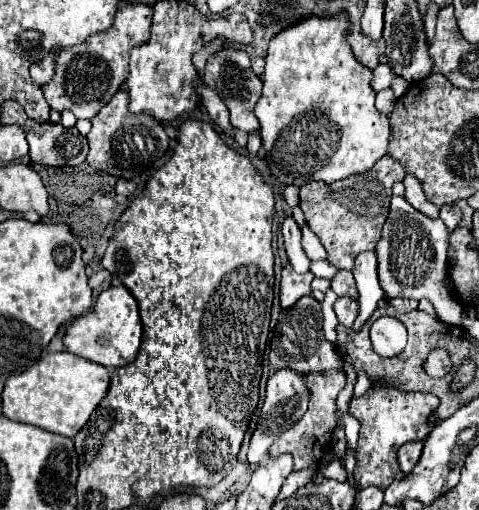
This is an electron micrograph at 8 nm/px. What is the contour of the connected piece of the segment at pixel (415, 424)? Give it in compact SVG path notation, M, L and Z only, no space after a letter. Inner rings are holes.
M373 386L367 394L352 398L349 404L350 413L361 422L361 436L357 448L357 470L355 480L359 488L379 486L387 488L393 480L401 478L403 472L397 466L397 450L405 442L425 440L431 432L429 414L439 406L439 398L427 392L403 392L387 386Z

